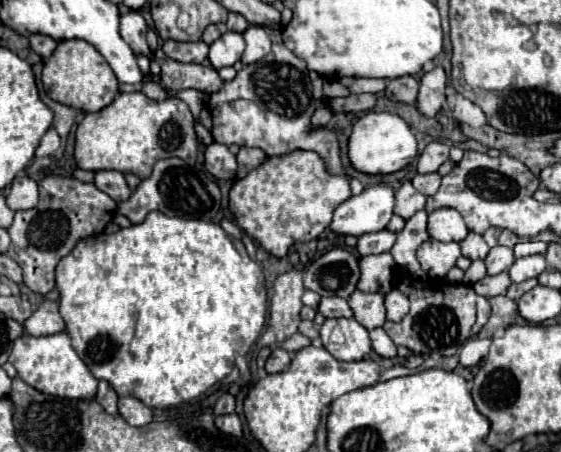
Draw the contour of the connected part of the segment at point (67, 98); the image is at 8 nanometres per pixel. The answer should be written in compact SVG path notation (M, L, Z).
M61 40L43 66L43 88L47 96L59 104L83 112L99 112L119 94L119 80L107 60L91 44L83 40Z

